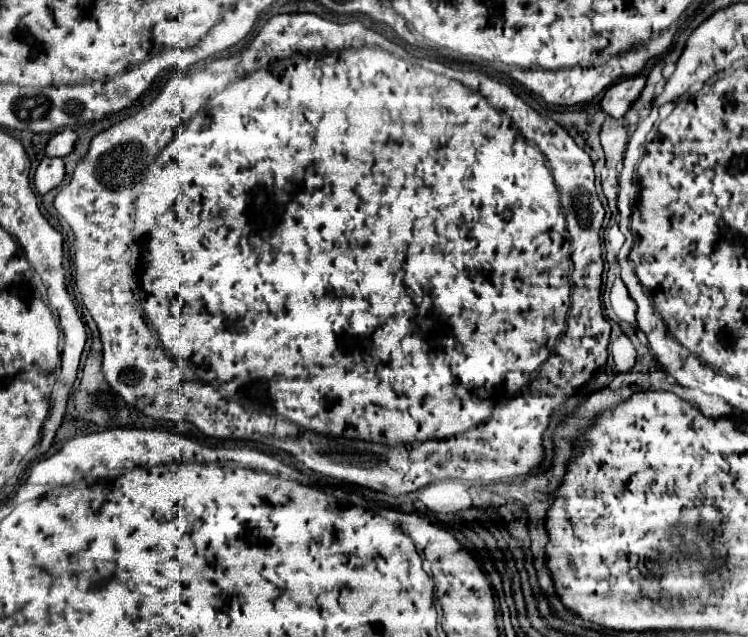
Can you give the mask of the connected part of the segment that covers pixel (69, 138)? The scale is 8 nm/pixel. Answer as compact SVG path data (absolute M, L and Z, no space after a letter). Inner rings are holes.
M63 129L55 133L47 143L47 157L67 157L77 141L77 133L71 129Z

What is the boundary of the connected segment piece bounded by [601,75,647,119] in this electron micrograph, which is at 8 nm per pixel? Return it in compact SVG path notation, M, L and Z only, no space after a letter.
M633 75L613 83L601 101L601 109L611 117L621 119L629 111L629 107L639 99L641 91L645 89L645 83L647 79L643 75Z

